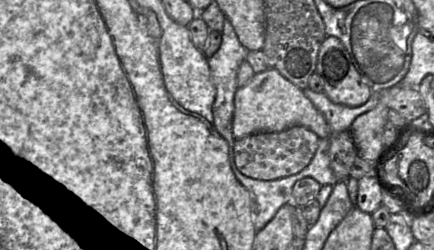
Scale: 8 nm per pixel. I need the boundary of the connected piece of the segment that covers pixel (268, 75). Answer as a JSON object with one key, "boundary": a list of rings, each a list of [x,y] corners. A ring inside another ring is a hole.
{"boundary":[[[268,68],[255,74],[247,85],[237,89],[232,123],[235,140],[257,132],[281,132],[292,126],[304,126],[319,138],[329,138],[332,134],[324,115],[304,95],[303,90],[275,69]]]}

